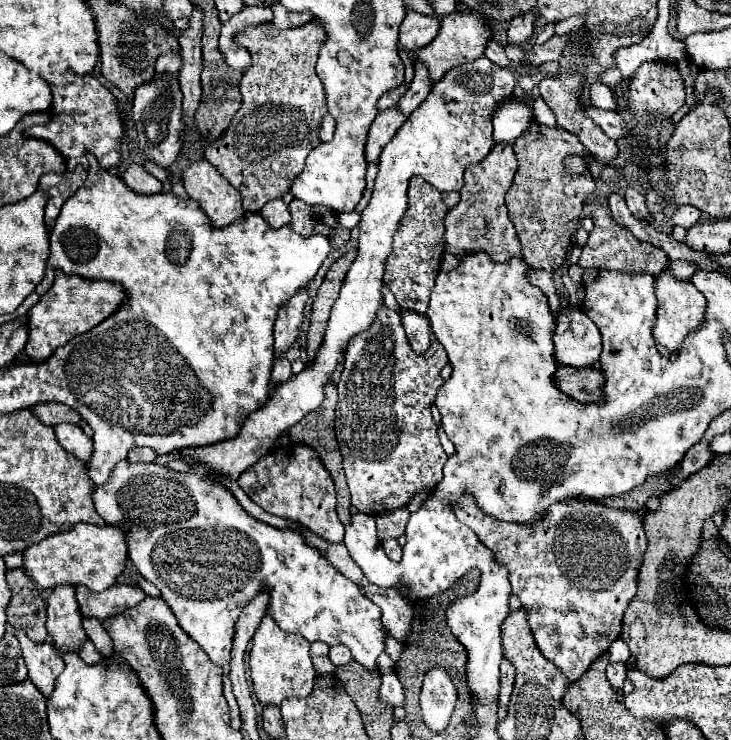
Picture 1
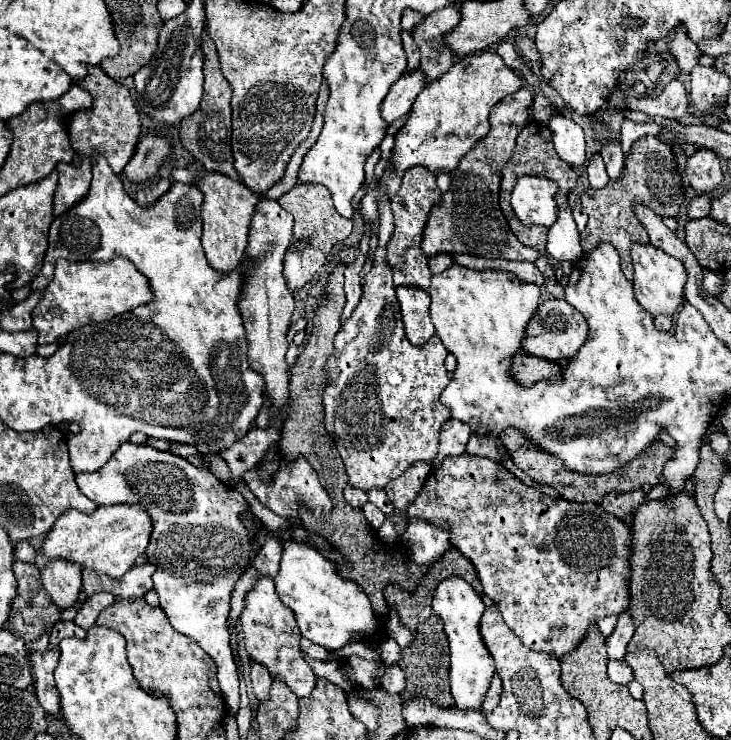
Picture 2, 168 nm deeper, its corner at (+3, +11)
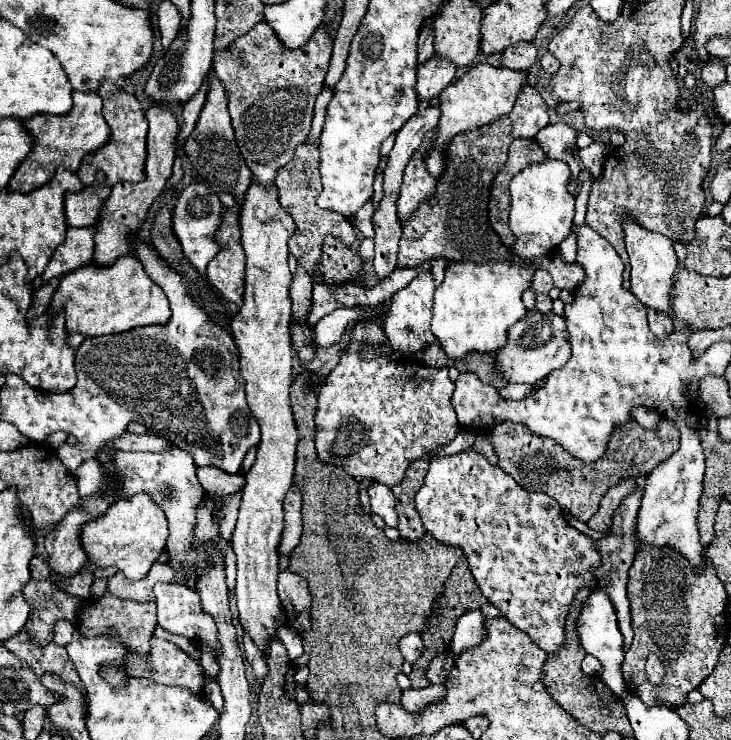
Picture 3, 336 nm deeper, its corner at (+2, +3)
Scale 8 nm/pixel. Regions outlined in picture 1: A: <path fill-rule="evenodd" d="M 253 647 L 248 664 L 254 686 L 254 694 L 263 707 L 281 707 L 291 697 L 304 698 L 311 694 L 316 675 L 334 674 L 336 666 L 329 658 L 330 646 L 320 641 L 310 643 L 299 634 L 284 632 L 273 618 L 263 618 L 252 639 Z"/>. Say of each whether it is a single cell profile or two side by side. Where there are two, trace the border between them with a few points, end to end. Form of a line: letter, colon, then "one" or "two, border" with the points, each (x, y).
A: two, border (310, 643), (309, 654), (316, 674)

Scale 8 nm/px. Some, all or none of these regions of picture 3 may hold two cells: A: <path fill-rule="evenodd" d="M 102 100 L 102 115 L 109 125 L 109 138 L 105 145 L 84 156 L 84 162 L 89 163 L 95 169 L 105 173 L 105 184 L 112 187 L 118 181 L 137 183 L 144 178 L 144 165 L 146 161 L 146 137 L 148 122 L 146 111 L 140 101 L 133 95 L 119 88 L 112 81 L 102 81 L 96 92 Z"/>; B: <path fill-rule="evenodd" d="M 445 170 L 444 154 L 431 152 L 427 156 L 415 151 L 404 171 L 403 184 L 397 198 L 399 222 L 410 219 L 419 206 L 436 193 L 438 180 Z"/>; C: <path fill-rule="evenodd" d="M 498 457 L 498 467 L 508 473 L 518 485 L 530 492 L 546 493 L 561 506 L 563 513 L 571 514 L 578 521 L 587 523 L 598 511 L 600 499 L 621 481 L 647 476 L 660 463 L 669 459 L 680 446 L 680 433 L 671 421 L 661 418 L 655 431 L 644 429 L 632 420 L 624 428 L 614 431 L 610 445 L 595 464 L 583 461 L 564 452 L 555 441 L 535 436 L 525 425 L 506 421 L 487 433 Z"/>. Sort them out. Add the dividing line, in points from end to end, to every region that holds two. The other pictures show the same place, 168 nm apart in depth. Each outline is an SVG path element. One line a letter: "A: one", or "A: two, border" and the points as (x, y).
A: one
B: two, border (424, 156), (425, 168), (437, 180)
C: one

